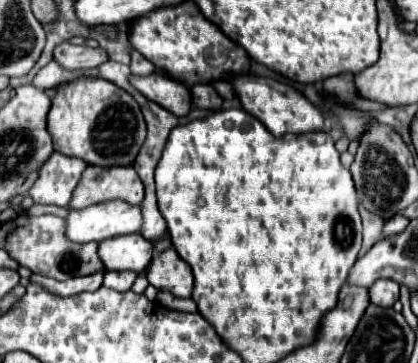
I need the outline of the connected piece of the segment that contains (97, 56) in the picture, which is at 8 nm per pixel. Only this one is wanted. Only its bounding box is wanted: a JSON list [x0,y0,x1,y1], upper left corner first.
[54,43,108,69]

